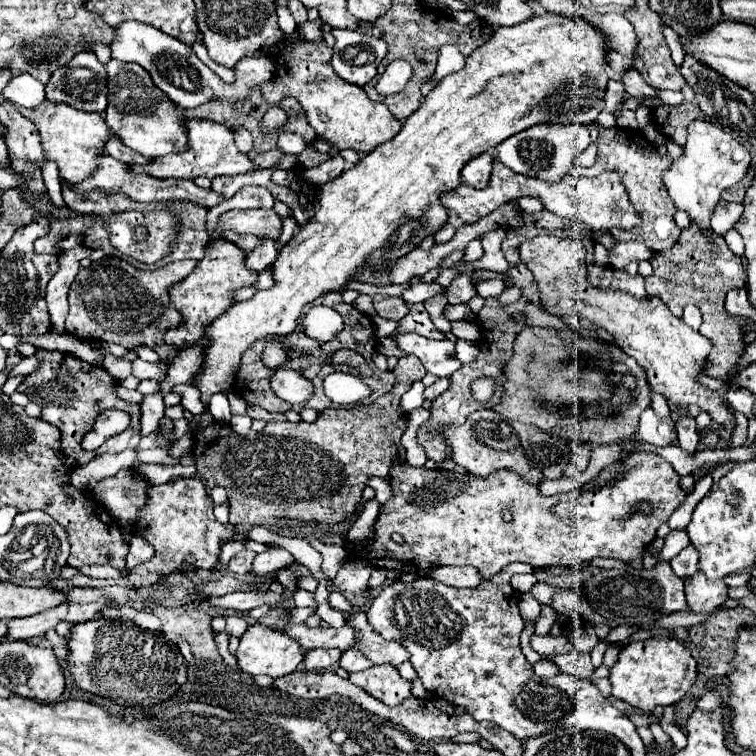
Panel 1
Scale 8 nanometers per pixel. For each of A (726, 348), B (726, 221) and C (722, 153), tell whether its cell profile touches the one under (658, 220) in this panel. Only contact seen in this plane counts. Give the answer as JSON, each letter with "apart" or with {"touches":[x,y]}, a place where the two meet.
{"A":{"touches":[670,247]},"B":"apart","C":{"touches":[667,188]}}

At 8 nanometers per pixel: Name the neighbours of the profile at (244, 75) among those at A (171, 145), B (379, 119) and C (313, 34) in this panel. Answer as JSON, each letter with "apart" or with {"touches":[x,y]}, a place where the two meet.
{"A":{"touches":[151,79]},"B":{"touches":[274,71]},"C":"apart"}

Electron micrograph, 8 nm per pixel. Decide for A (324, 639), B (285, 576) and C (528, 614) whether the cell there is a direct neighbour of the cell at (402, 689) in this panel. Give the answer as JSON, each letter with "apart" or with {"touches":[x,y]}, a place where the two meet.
{"A":"apart","B":"apart","C":"apart"}

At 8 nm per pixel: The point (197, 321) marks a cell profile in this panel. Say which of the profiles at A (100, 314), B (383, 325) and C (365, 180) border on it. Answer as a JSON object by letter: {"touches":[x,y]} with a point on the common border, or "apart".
{"A":{"touches":[173,304]},"B":"apart","C":{"touches":[217,317]}}

